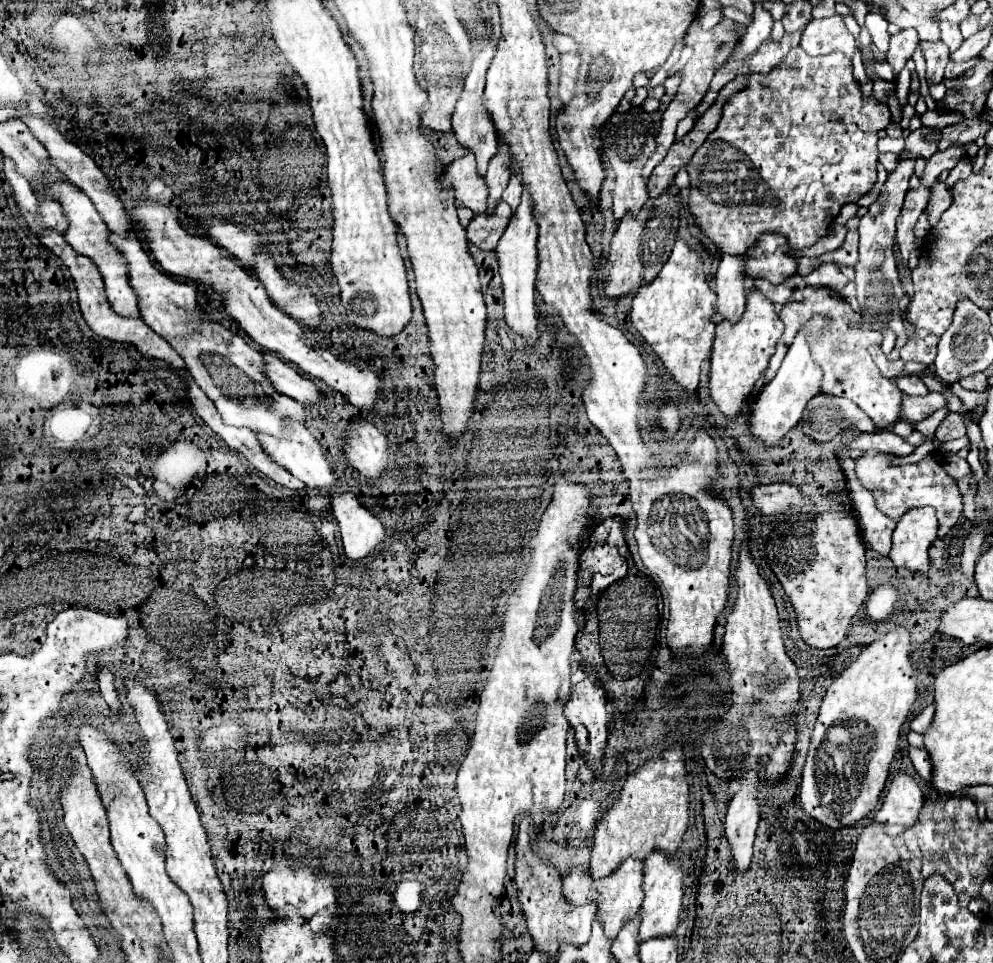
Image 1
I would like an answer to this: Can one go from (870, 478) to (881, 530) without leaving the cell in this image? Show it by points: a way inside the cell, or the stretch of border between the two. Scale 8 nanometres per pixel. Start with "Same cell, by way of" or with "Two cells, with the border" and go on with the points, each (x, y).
Two cells, with the border (855, 459), (854, 471), (858, 481), (873, 495), (876, 507), (886, 517), (896, 522)

